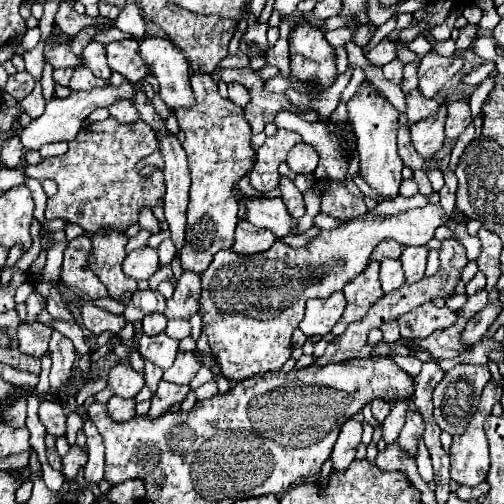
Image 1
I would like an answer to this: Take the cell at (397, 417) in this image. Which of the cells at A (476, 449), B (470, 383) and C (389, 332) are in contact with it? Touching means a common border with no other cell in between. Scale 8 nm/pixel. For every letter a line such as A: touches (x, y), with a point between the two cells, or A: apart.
A: apart
B: apart
C: apart

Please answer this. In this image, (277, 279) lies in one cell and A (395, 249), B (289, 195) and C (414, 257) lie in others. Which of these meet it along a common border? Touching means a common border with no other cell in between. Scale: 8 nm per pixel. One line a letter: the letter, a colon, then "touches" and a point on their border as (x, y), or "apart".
A: touches (382, 241)
B: apart
C: touches (414, 245)

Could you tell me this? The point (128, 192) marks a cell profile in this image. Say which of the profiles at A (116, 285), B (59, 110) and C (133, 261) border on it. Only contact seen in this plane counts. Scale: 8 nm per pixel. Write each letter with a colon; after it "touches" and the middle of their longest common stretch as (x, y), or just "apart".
A: touches (109, 227)
B: touches (77, 132)
C: apart

